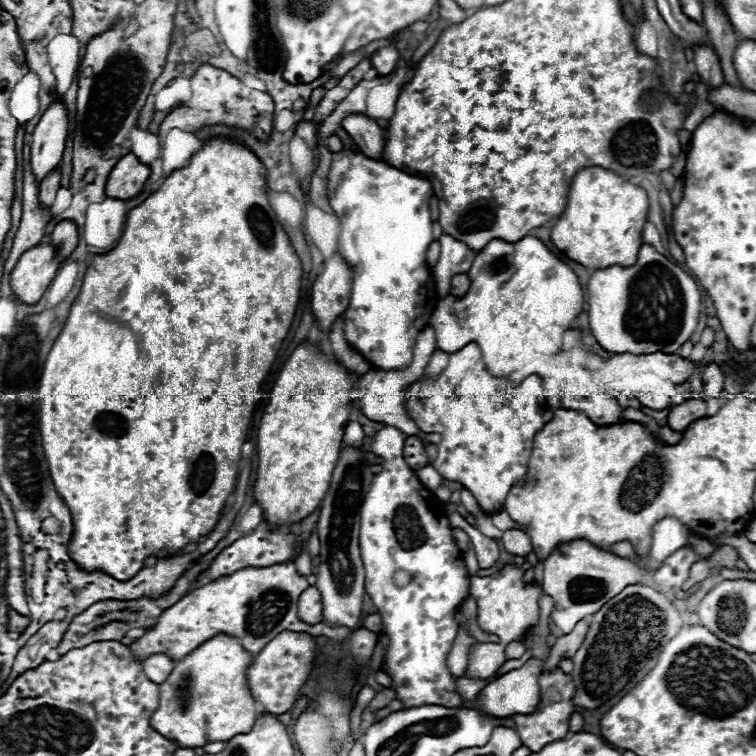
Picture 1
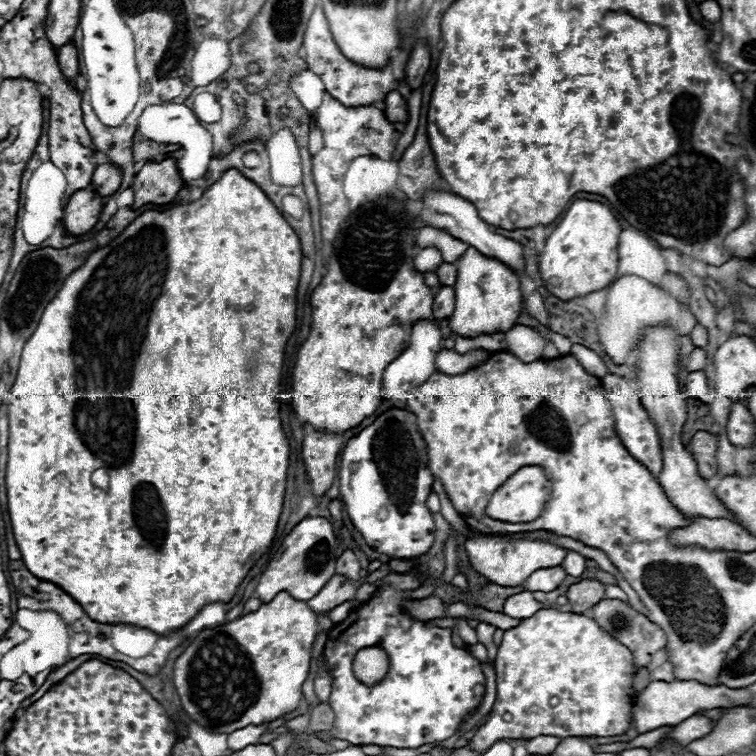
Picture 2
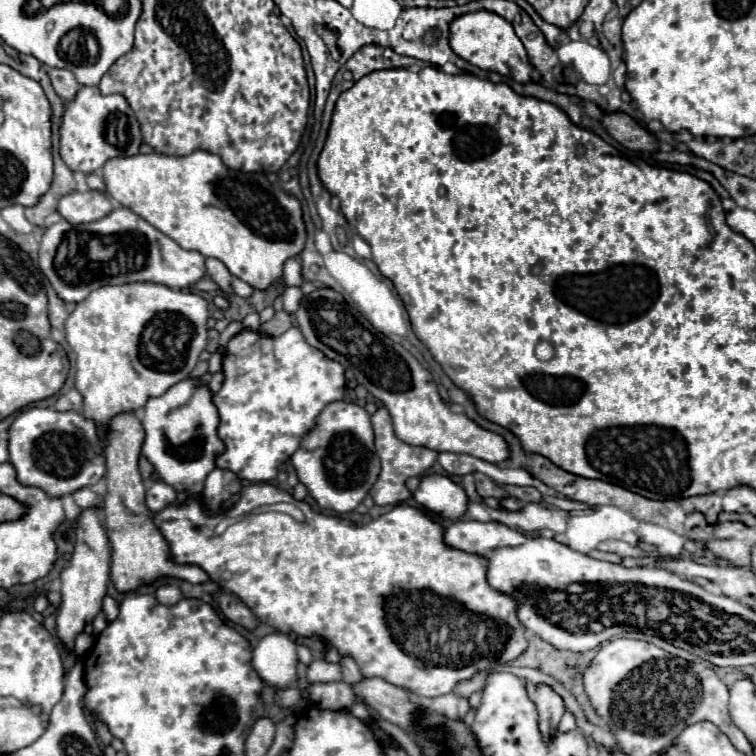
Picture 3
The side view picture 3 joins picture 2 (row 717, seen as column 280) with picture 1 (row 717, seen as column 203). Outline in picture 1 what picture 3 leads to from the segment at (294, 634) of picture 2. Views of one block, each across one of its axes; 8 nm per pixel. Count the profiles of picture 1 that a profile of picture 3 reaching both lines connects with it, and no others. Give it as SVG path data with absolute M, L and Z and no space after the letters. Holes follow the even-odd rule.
M218 634L178 660L168 680L160 684L160 704L150 716L150 726L176 742L180 748L200 748L208 742L230 740L230 736L250 732L256 720L256 700L246 684L246 668L252 654L242 648L238 638Z

